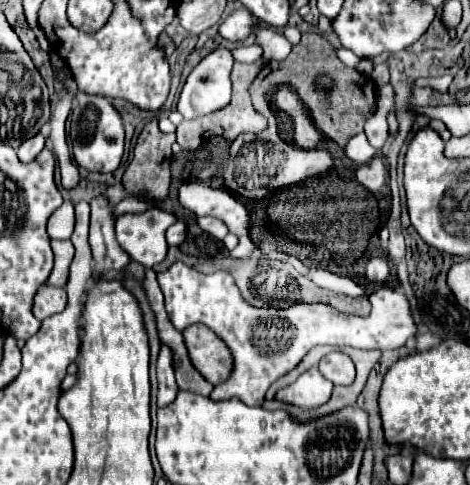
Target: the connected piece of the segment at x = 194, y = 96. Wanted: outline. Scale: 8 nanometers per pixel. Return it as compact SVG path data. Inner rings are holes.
M218 47L216 51L212 51L210 55L206 55L196 67L194 71L188 75L180 99L178 99L178 113L182 113L184 119L194 119L194 117L204 117L208 113L220 111L222 107L228 105L230 101L230 71L234 65L234 57L230 53L230 49L226 47Z

